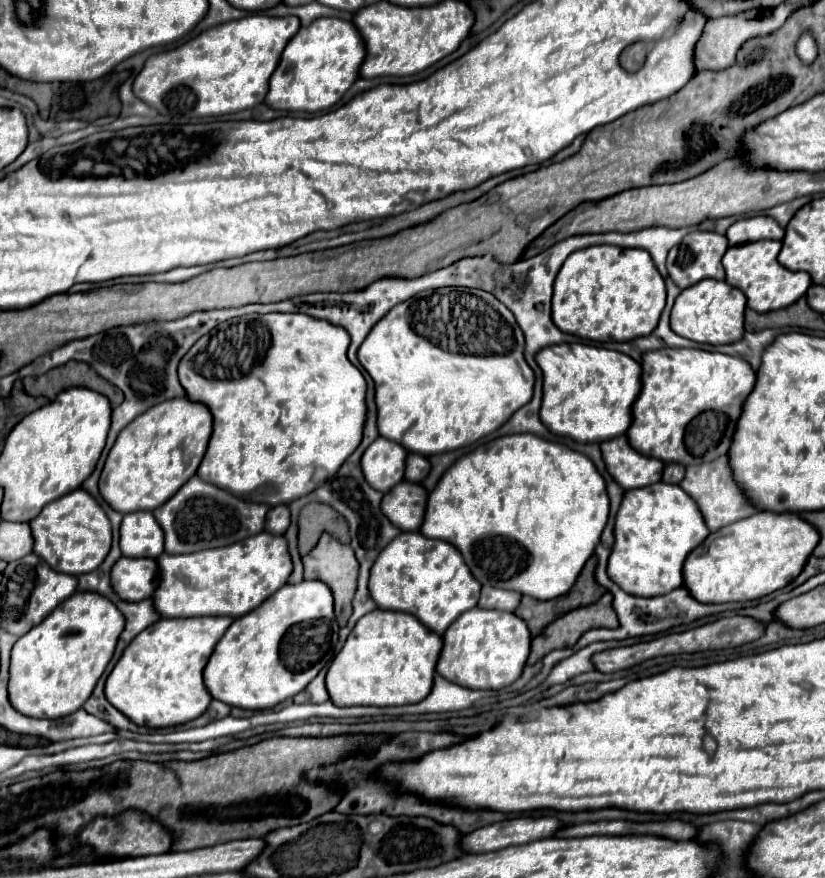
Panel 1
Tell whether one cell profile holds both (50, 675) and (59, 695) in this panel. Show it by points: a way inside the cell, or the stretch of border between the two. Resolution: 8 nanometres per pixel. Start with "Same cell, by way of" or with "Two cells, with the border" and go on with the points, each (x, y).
Same cell, by way of (51, 686)

